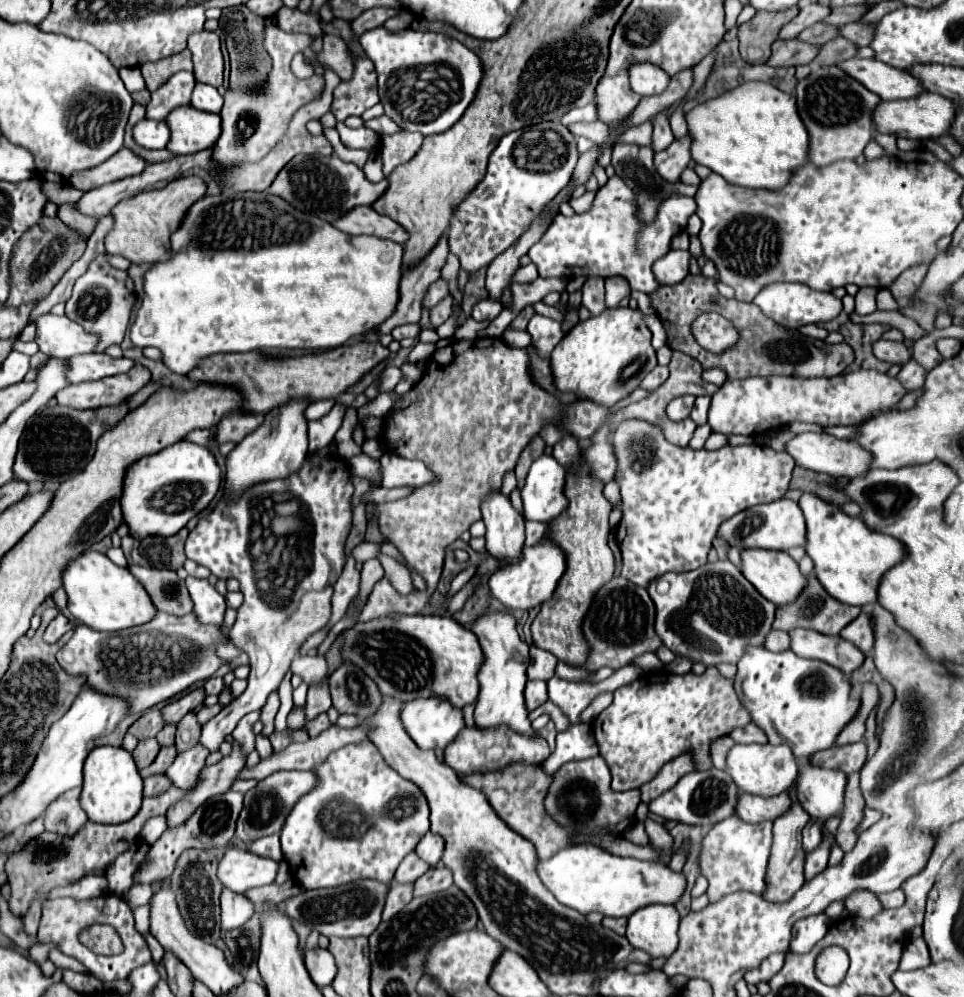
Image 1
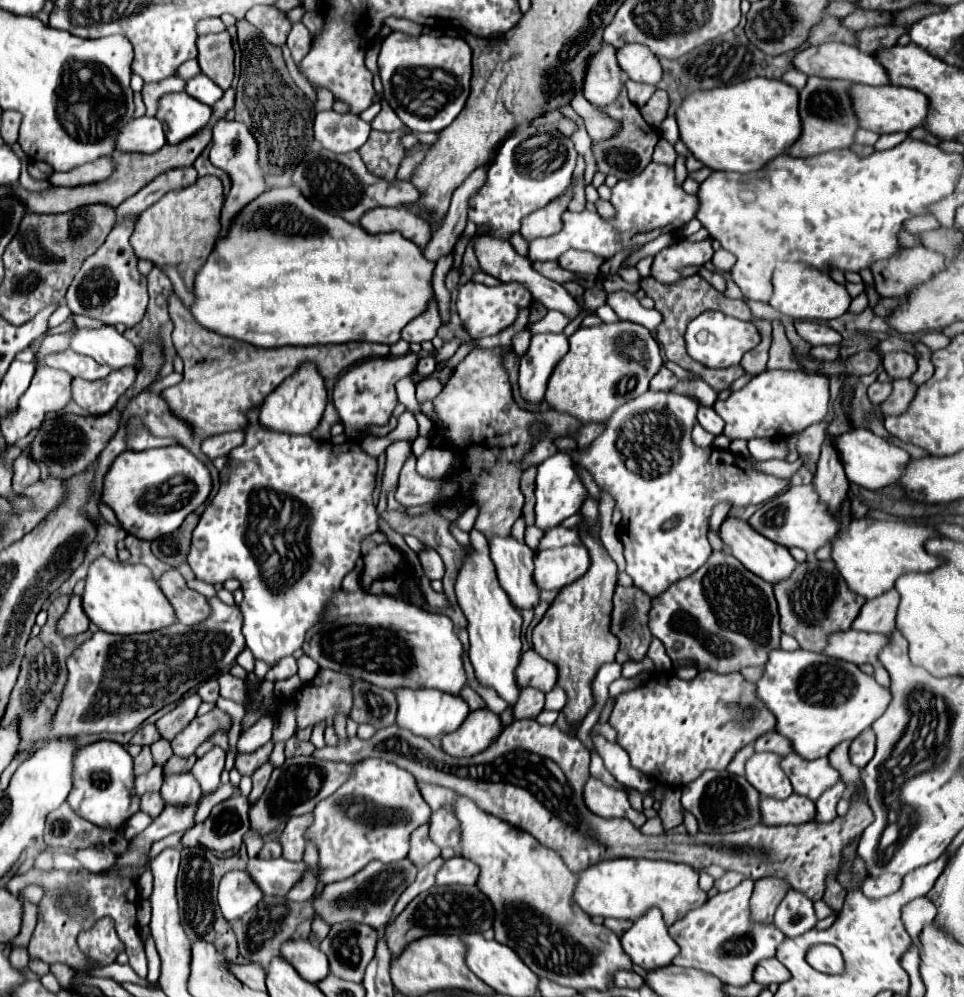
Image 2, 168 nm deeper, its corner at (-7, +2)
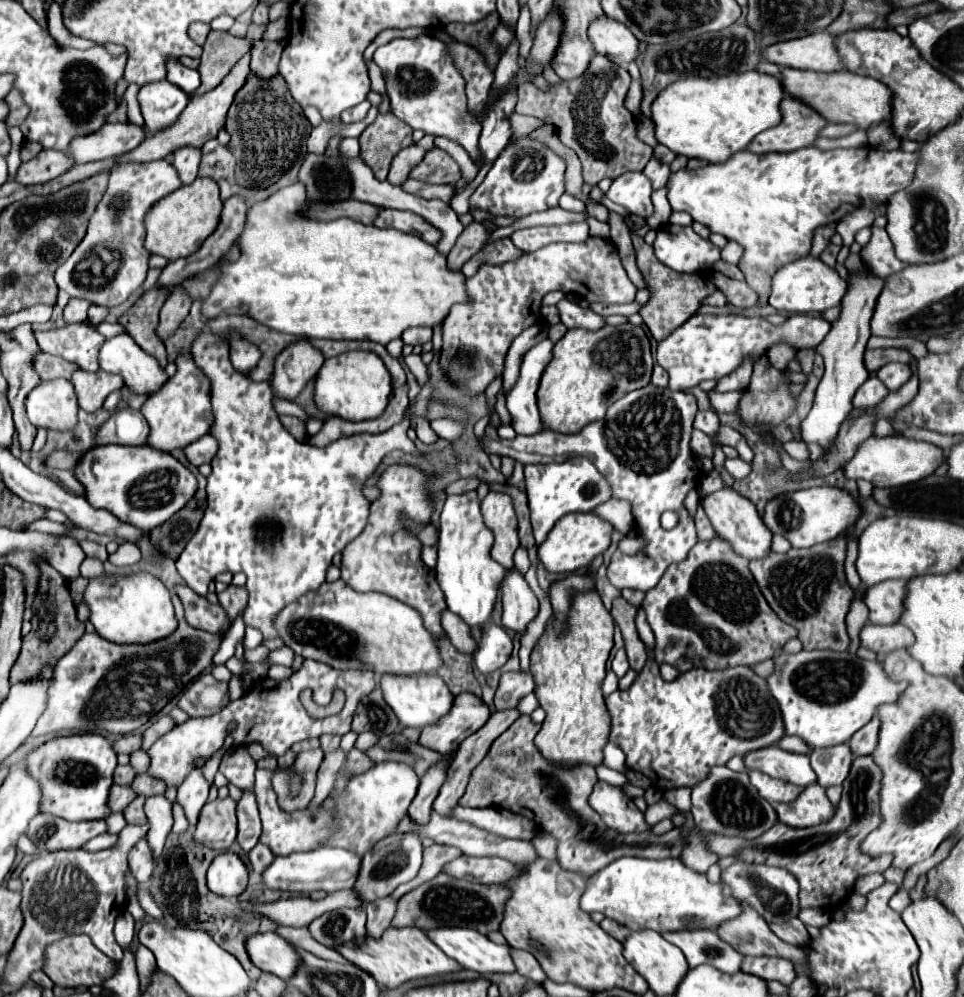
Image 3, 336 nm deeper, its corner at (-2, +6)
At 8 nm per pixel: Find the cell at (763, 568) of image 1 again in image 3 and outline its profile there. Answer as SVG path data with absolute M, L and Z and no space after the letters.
M732 487L714 491L710 495L704 495L702 497L702 509L708 515L716 533L722 539L726 539L736 549L738 555L742 555L746 559L762 559L770 551L772 533L768 531L768 527L764 527L754 503L750 499L742 497L740 493L736 493Z

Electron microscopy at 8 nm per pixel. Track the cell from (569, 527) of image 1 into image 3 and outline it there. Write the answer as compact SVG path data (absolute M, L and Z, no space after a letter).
M596 591L590 593L580 593L574 597L570 613L568 613L568 631L558 637L552 629L552 621L548 621L546 633L540 637L536 649L532 651L530 657L530 671L534 677L534 695L540 703L540 707L546 711L546 719L542 721L542 729L536 735L534 743L538 751L544 755L544 759L560 765L560 767L576 767L586 763L592 767L602 765L604 761L604 747L608 743L610 735L610 713L604 705L604 695L602 695L602 681L606 673L606 661L612 649L612 635L614 635L614 619L610 611L604 609L600 595Z

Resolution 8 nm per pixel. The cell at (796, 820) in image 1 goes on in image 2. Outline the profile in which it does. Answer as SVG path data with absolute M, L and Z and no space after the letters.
M763 877L755 881L755 891L753 891L753 919L761 919L763 923L773 921L773 915L777 911L777 905L783 901L791 885L785 879L775 879L775 877Z

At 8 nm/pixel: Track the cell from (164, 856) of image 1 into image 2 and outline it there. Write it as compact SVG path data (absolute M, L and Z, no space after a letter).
M235 795L227 801L217 803L209 817L203 823L197 823L193 829L189 829L183 837L181 837L181 847L207 847L213 851L237 851L243 843L243 835L249 831L249 797L243 795Z

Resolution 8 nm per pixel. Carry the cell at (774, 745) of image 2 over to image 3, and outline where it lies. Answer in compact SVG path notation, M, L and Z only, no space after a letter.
M784 735L778 743L782 749L788 749L788 751L794 751L794 753L810 753L810 747L804 745L804 741L800 737L790 737L790 735Z

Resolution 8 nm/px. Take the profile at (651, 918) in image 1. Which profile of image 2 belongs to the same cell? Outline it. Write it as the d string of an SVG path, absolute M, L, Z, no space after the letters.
M657 907L635 919L633 927L621 937L621 941L633 963L647 971L671 965L673 957L681 951L677 941L669 935L669 927Z

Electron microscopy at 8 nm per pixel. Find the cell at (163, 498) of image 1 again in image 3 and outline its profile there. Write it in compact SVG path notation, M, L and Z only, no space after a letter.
M100 445L86 451L74 469L74 477L82 483L86 501L96 509L106 509L124 523L132 523L144 531L168 521L196 493L196 477L170 453L142 447Z

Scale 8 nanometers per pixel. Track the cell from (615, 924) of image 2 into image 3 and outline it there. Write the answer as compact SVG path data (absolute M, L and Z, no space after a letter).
M606 917L600 925L602 925L602 929L604 929L604 931L608 931L608 933L610 933L614 939L618 939L618 941L624 941L624 939L628 937L628 933L630 933L630 929L628 929L628 927L624 927L624 925L620 925L620 923L616 923L616 921L612 921L612 919L608 919L608 917Z

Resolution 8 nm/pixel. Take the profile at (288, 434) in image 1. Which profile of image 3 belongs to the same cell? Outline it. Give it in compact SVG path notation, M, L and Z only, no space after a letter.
M298 337L298 343L286 345L274 359L272 387L278 397L294 399L304 385L318 373L324 365L324 355L316 349L308 337Z

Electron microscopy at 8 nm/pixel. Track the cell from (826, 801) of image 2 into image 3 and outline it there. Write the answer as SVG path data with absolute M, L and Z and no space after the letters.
M844 743L836 747L812 749L810 759L812 759L812 769L818 775L818 783L822 787L830 787L830 785L842 785L842 781L848 777L854 757L848 743Z

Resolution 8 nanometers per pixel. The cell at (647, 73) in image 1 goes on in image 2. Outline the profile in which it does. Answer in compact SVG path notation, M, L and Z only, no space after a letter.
M639 43L625 45L617 51L617 61L621 63L623 73L637 83L647 83L647 85L657 85L663 79L663 67L659 59Z

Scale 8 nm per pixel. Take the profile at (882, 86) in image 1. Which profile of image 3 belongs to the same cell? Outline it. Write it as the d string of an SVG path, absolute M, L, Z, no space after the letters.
M816 31L800 39L780 41L762 49L762 59L794 69L810 71L842 71L844 65L836 55L834 37L828 31Z

